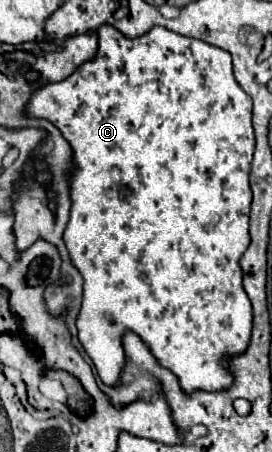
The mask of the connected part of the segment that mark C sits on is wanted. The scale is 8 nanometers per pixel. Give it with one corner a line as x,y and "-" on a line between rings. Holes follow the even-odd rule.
104,26
100,28
98,38
100,38
100,48
96,60
78,68
78,72
74,72
68,80
62,80
60,84
48,84
48,88
40,88
40,92
32,96
32,104
28,104
28,116
52,120
52,124
60,128
60,132
64,134
64,138
70,142
74,150
74,160
78,162
78,166
72,172
72,184
70,184
72,210
70,210
70,222
64,232
64,240
68,244
72,262
84,276
84,302
76,322
80,330
78,334
80,342
88,352
88,356
92,358
98,376
108,386
114,386
118,382
120,368
124,366
122,334
130,328
150,346
154,356
160,360
160,364
164,364
178,376
180,386
186,392
194,392
194,390
212,392
216,388
228,388
228,384
232,384
232,376
224,372
224,356
228,356
228,352
244,352
252,330
252,306
242,288
244,274
238,262
250,244
248,212
250,212
252,192
248,186
248,172
254,154
253,101
240,88
240,84
232,74
230,54
204,40
188,38
162,26
154,26
148,34
140,38
126,38
116,28
-
124,186
130,188
130,194
126,196
122,194

